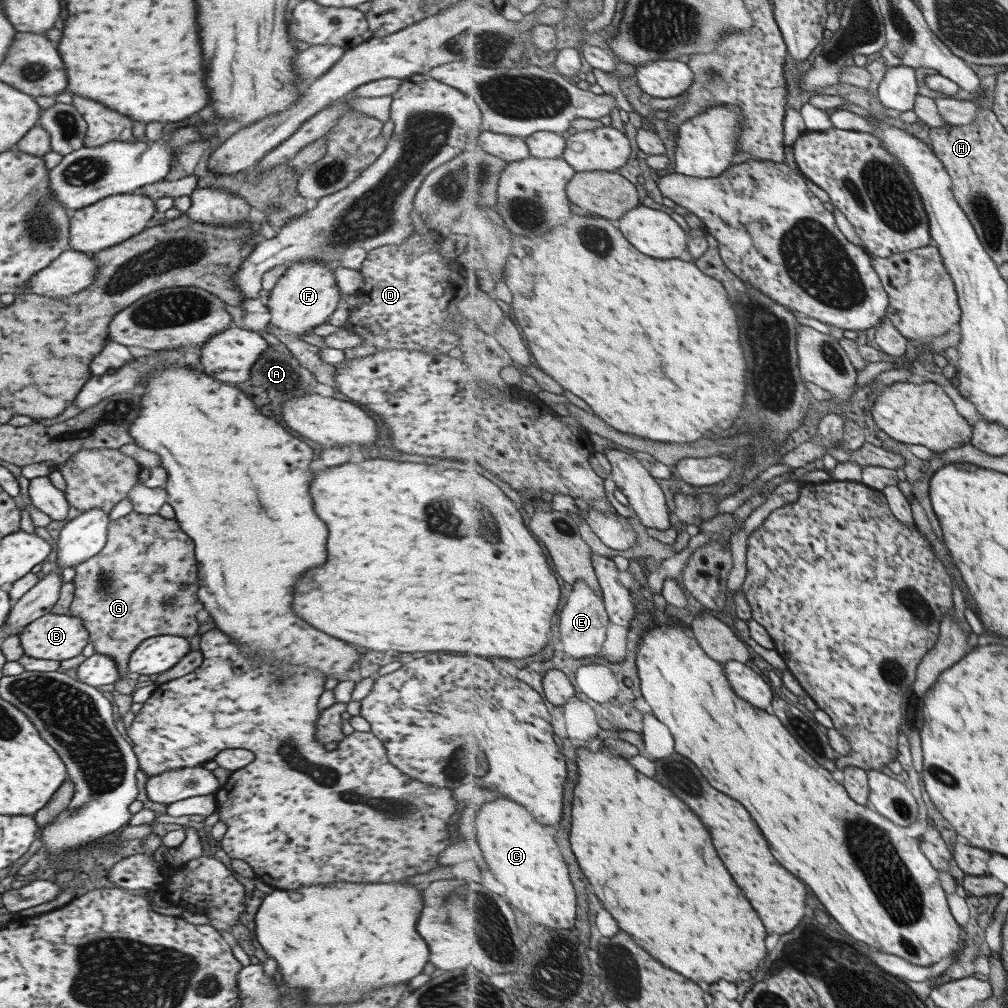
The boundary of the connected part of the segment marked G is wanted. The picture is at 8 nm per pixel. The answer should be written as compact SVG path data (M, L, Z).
M131 511L123 517L110 520L103 548L75 565L72 579L74 591L68 614L80 618L95 653L111 657L122 676L127 671L133 649L146 638L164 634L189 638L196 633L195 614L202 606L195 598L195 570L193 544L174 519L165 519L157 514L139 515Z

